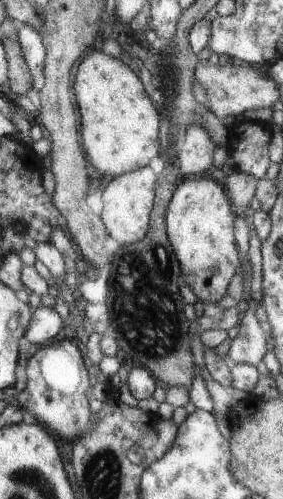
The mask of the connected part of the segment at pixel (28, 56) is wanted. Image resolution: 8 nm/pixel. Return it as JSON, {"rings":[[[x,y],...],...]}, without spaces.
{"rings":[[[24,24],[21,28],[19,40],[24,49],[25,61],[28,63],[29,71],[32,75],[32,93],[36,98],[46,82],[45,64],[47,50],[39,31],[29,24]]]}

